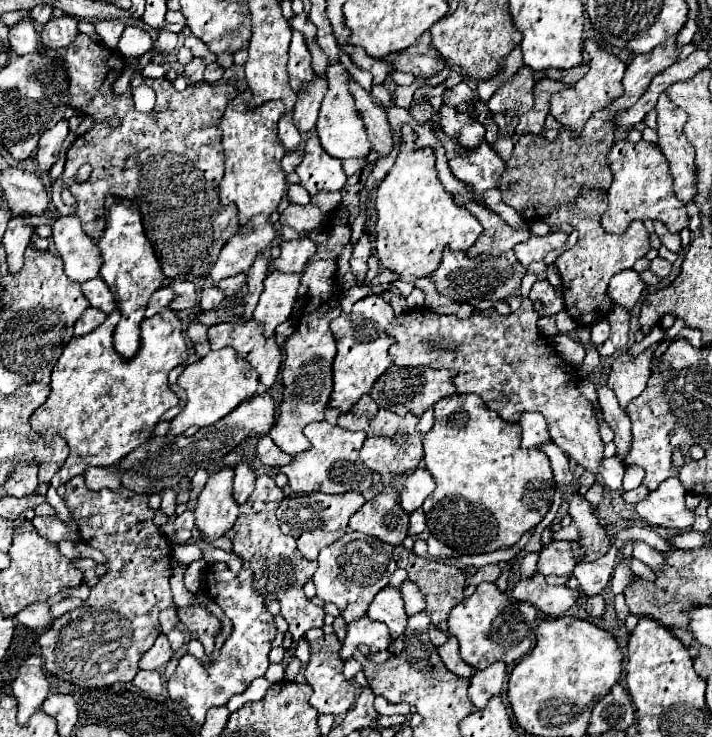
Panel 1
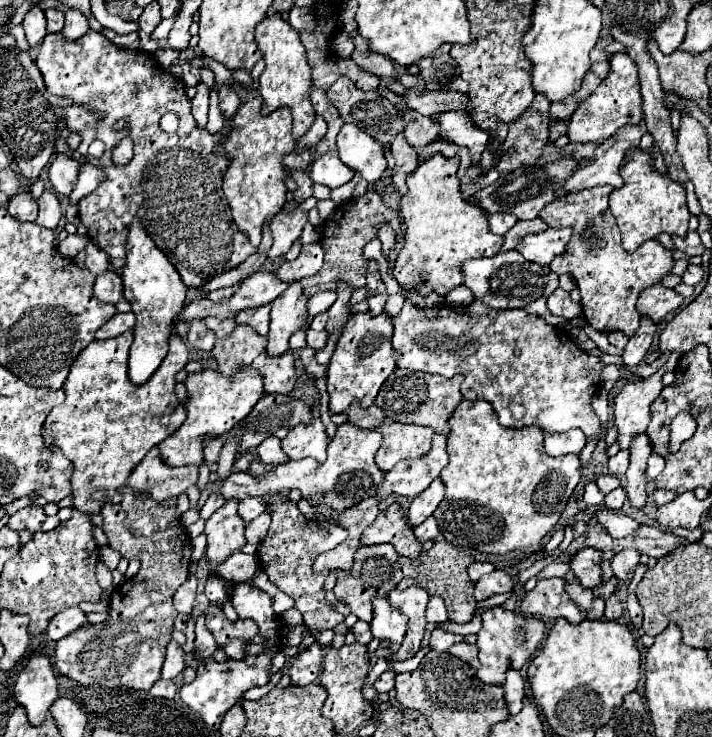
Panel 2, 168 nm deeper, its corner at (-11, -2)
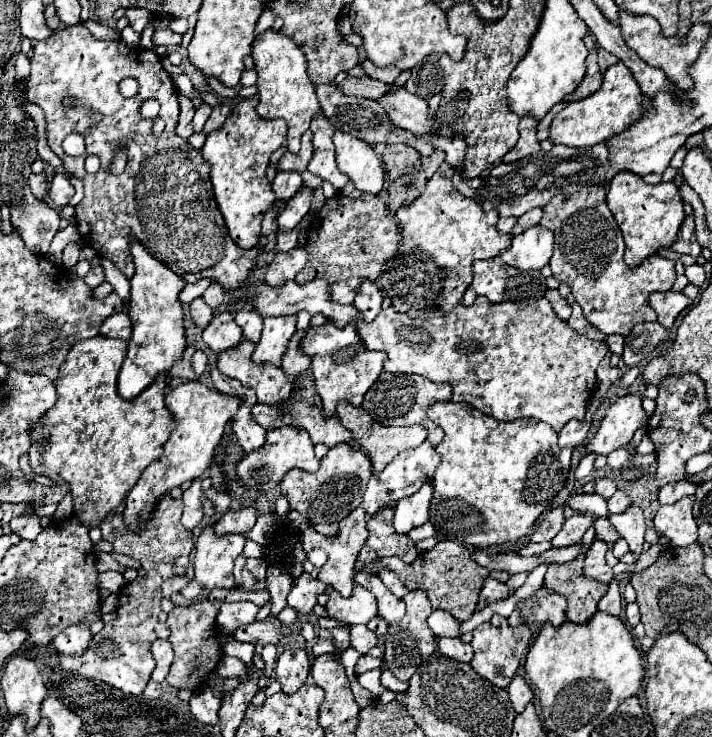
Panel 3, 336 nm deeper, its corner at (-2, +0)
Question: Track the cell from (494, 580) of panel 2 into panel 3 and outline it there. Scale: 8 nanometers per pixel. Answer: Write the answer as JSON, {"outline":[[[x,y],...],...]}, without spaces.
{"outline":[[[492,577],[486,579],[484,587],[482,587],[482,593],[480,593],[480,601],[478,601],[478,607],[476,611],[482,611],[488,603],[494,603],[494,601],[500,601],[500,599],[506,599],[510,593],[508,593],[508,587]]]}

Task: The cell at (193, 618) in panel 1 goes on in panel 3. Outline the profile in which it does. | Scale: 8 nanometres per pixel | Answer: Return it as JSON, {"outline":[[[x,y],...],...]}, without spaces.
{"outline":[[[270,615],[264,621],[256,621],[250,625],[242,625],[234,637],[238,641],[248,641],[248,643],[260,643],[260,645],[280,645],[282,639],[282,623]]]}

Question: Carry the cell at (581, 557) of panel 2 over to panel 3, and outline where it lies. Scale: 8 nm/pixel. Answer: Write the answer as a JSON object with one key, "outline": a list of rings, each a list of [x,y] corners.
{"outline":[[[594,541],[594,545],[590,547],[590,551],[586,553],[586,561],[584,561],[584,573],[586,577],[610,583],[614,579],[614,571],[612,567],[606,565],[604,555],[606,555],[608,543],[606,541]]]}

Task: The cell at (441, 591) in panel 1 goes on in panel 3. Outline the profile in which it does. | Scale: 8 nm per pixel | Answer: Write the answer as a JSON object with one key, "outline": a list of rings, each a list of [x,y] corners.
{"outline":[[[440,541],[432,551],[420,553],[420,557],[406,565],[398,557],[388,559],[388,567],[404,581],[404,585],[410,591],[424,591],[428,593],[432,607],[448,611],[452,617],[458,621],[466,621],[472,617],[476,603],[478,603],[478,593],[482,589],[482,581],[490,575],[486,567],[480,567],[476,561],[470,559],[470,551],[454,541]]]}

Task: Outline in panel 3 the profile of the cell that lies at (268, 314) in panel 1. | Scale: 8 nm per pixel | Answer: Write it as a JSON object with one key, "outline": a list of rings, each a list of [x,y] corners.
{"outline":[[[280,315],[280,317],[264,317],[262,339],[256,345],[252,361],[258,365],[272,363],[282,367],[282,357],[288,351],[288,343],[296,333],[296,315]]]}

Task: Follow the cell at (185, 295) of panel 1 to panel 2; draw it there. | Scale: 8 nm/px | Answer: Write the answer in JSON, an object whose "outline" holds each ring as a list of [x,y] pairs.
{"outline":[[[205,317],[205,325],[221,339],[221,337],[229,335],[229,331],[233,331],[235,321],[233,319],[219,319],[219,317]]]}

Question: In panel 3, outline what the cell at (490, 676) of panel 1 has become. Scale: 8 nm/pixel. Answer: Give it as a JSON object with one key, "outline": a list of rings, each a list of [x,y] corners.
{"outline":[[[514,677],[512,683],[508,685],[508,695],[510,695],[510,701],[512,701],[512,707],[516,709],[516,713],[522,713],[524,707],[534,699],[534,691],[532,687],[526,683],[524,677]]]}

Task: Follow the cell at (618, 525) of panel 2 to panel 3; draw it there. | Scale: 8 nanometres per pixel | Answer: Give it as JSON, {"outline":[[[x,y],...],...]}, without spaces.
{"outline":[[[570,495],[566,499],[566,505],[570,505],[574,511],[590,513],[594,517],[606,517],[608,515],[608,501],[600,495]]]}

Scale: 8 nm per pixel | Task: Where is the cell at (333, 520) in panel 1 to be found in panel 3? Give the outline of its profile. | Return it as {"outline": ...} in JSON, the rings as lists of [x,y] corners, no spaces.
{"outline":[[[362,507],[354,509],[342,523],[338,529],[338,535],[329,539],[318,533],[313,527],[308,527],[301,532],[302,543],[306,551],[311,551],[315,548],[321,548],[328,553],[328,561],[326,565],[320,569],[318,579],[324,585],[334,587],[338,593],[342,593],[342,597],[350,597],[354,591],[354,565],[356,565],[356,557],[362,549],[362,543],[366,543],[368,531],[366,531],[366,513]]]}

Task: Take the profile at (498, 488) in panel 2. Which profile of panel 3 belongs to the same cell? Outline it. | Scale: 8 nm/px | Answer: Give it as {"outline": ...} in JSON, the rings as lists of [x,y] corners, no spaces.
{"outline":[[[438,401],[430,407],[428,419],[444,429],[444,441],[436,447],[442,457],[434,475],[434,497],[430,507],[430,523],[436,529],[436,539],[460,539],[464,545],[486,549],[494,545],[514,543],[528,535],[534,521],[550,505],[550,501],[564,487],[572,447],[558,447],[558,433],[536,419],[494,421],[466,403]]]}

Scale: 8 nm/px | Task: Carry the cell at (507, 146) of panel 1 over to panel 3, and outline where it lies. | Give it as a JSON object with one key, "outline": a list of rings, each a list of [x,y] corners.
{"outline":[[[524,117],[520,121],[520,139],[518,139],[516,147],[502,157],[502,161],[506,161],[506,163],[518,161],[522,157],[528,157],[528,155],[540,151],[540,143],[536,139],[536,125],[538,123],[534,117]]]}

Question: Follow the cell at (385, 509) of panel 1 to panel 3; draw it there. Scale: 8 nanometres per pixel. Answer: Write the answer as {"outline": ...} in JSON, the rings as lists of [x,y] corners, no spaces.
{"outline":[[[382,509],[368,519],[368,541],[358,559],[362,563],[380,561],[384,557],[400,557],[404,563],[414,563],[418,557],[416,545],[408,535],[398,535],[392,527],[394,511]]]}

